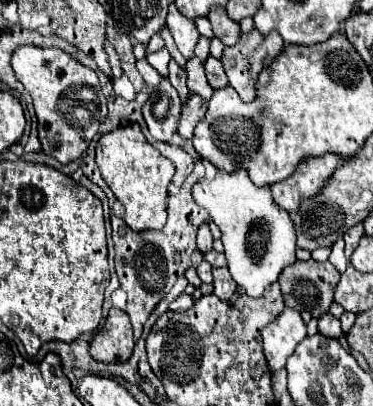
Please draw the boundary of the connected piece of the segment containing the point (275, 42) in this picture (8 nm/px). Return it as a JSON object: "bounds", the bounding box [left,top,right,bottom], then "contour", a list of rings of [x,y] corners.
{"bounds":[221,31,283,101],"contour":[[[259,31],[241,33],[239,41],[225,47],[221,63],[227,73],[229,85],[241,95],[243,101],[255,99],[255,85],[259,71],[267,67],[283,49],[283,39],[279,33],[259,35]]]}

